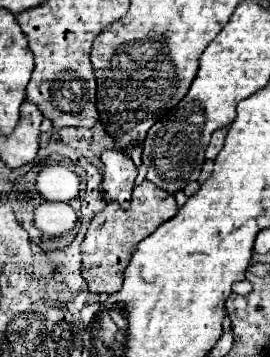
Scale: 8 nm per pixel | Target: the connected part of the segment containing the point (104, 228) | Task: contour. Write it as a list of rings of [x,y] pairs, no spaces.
[[[144,180],[140,186],[134,186],[134,194],[128,210],[122,210],[120,204],[108,202],[104,210],[100,210],[88,224],[88,232],[82,242],[82,276],[88,282],[88,290],[106,292],[106,294],[120,290],[122,274],[138,242],[150,236],[162,222],[170,220],[176,212],[178,212],[178,204],[174,196],[168,196],[168,192],[156,188],[150,180]]]

